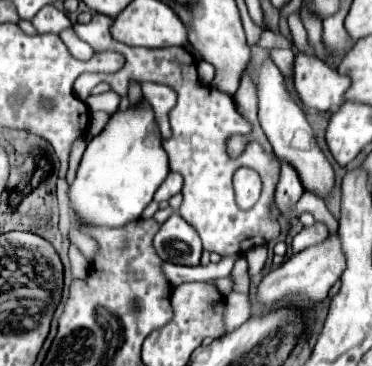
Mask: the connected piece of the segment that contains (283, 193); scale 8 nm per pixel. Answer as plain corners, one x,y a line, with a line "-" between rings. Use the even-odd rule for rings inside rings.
282,163
282,173
280,173
278,187
276,187
276,207
288,221
294,221
290,211
298,203
302,193
304,193
304,187
302,187
296,171
288,163

